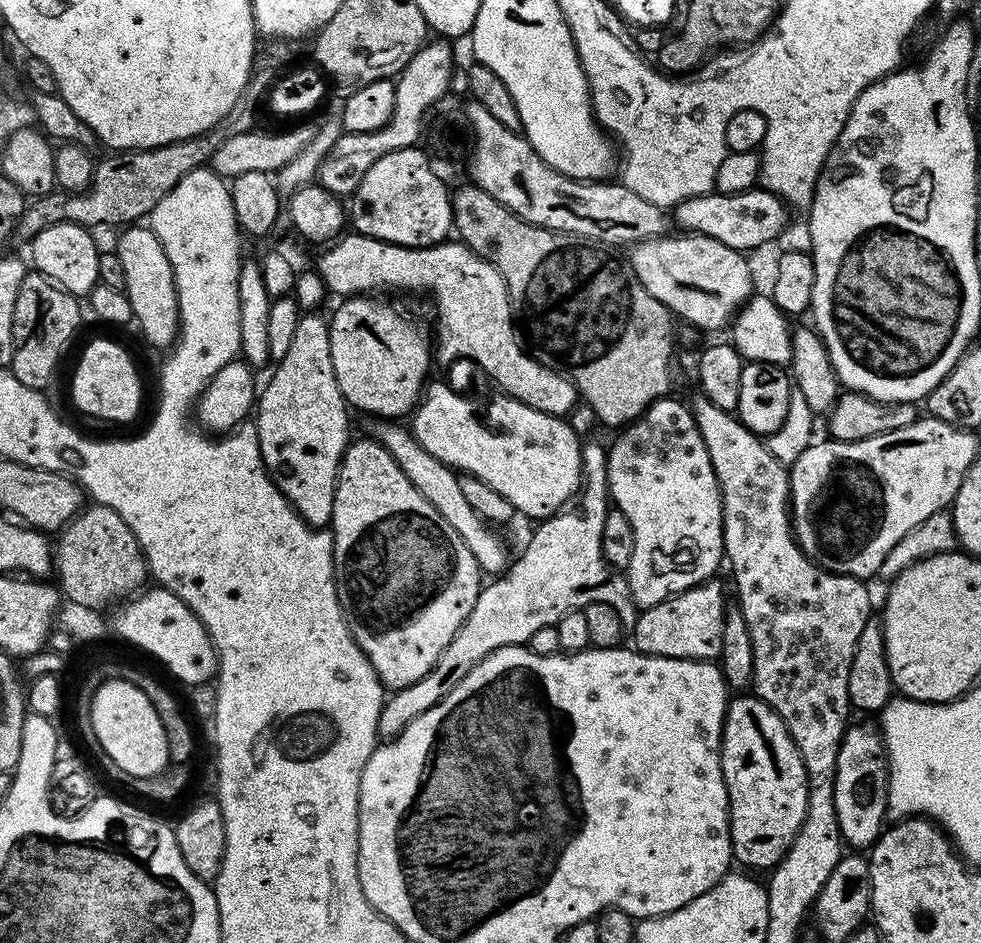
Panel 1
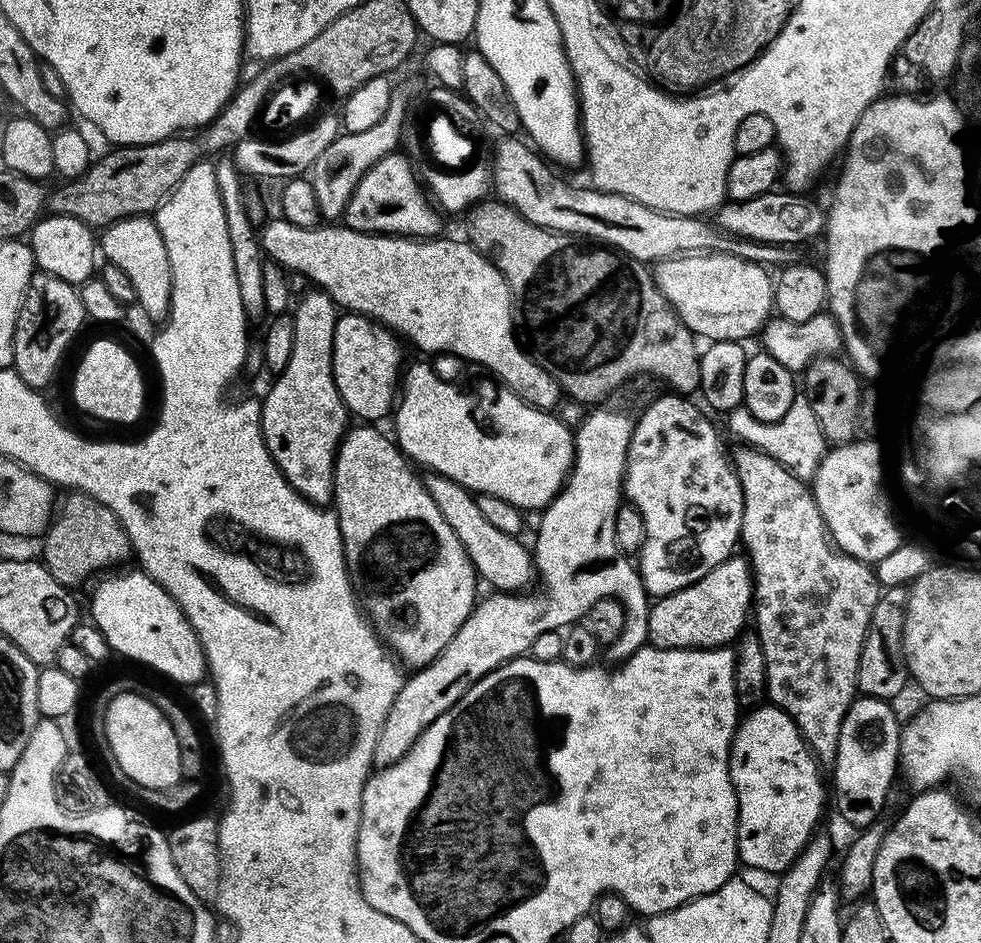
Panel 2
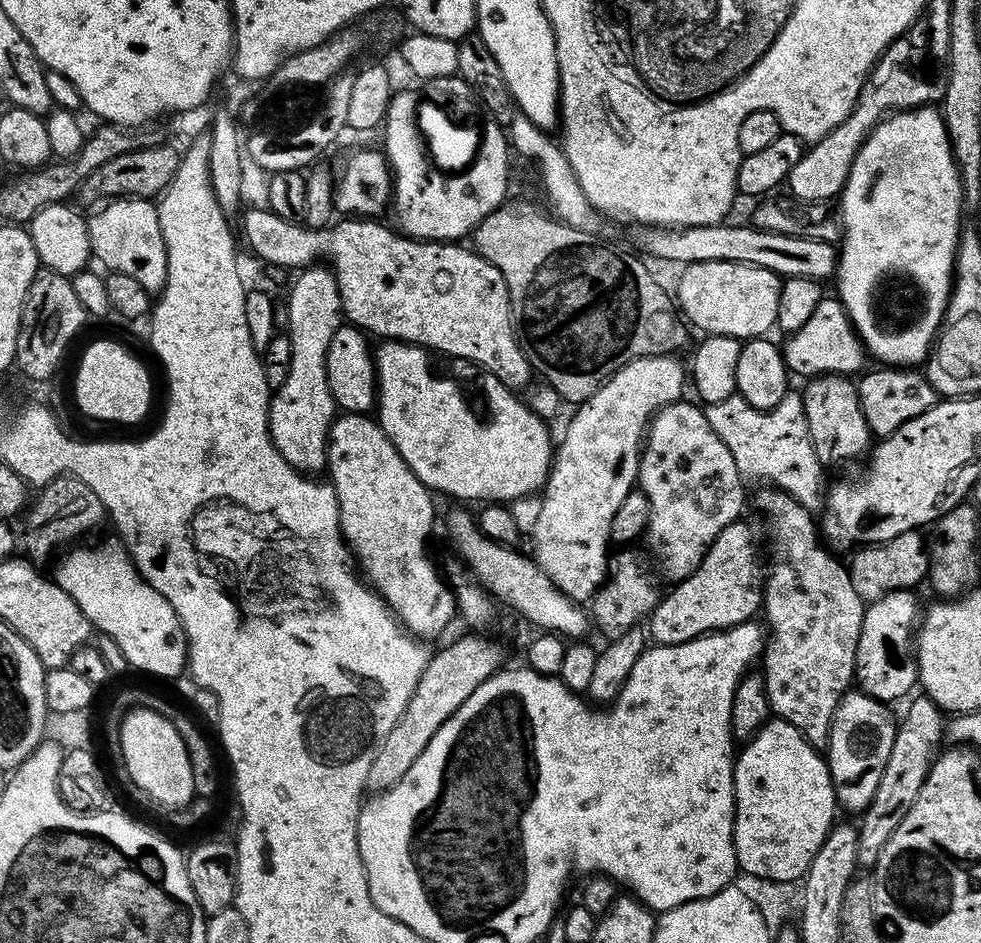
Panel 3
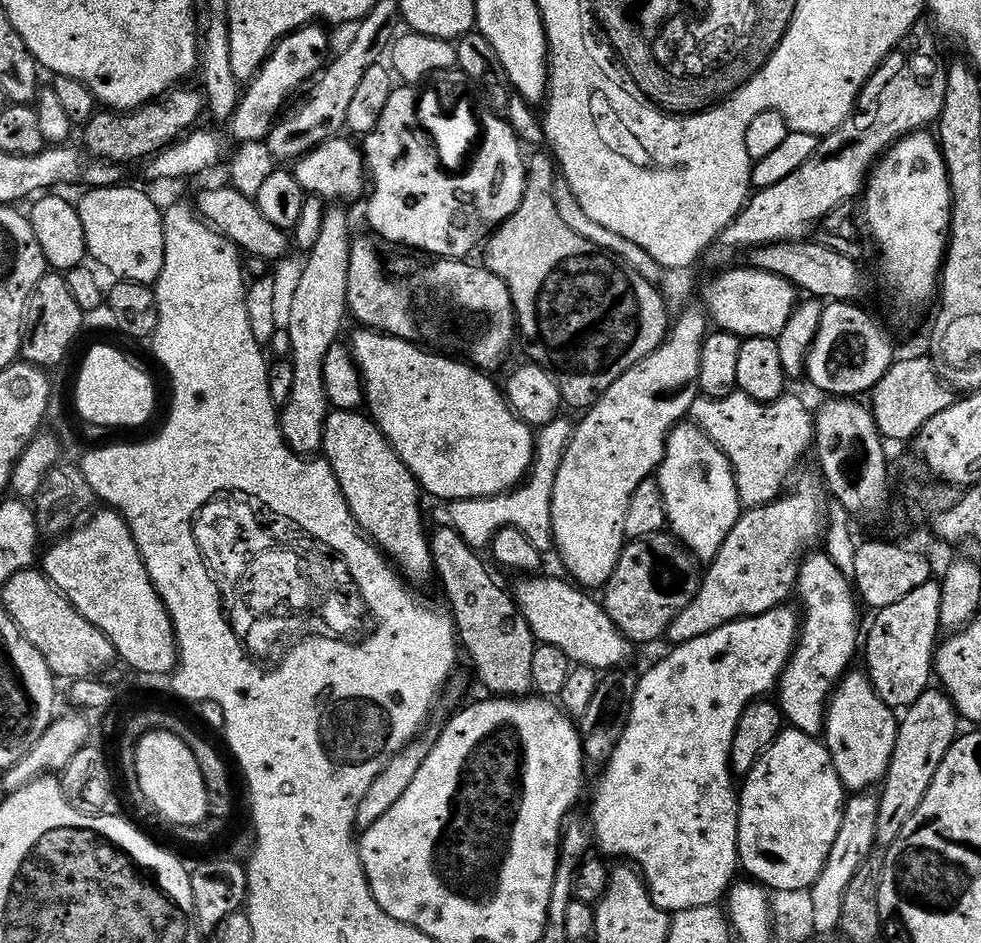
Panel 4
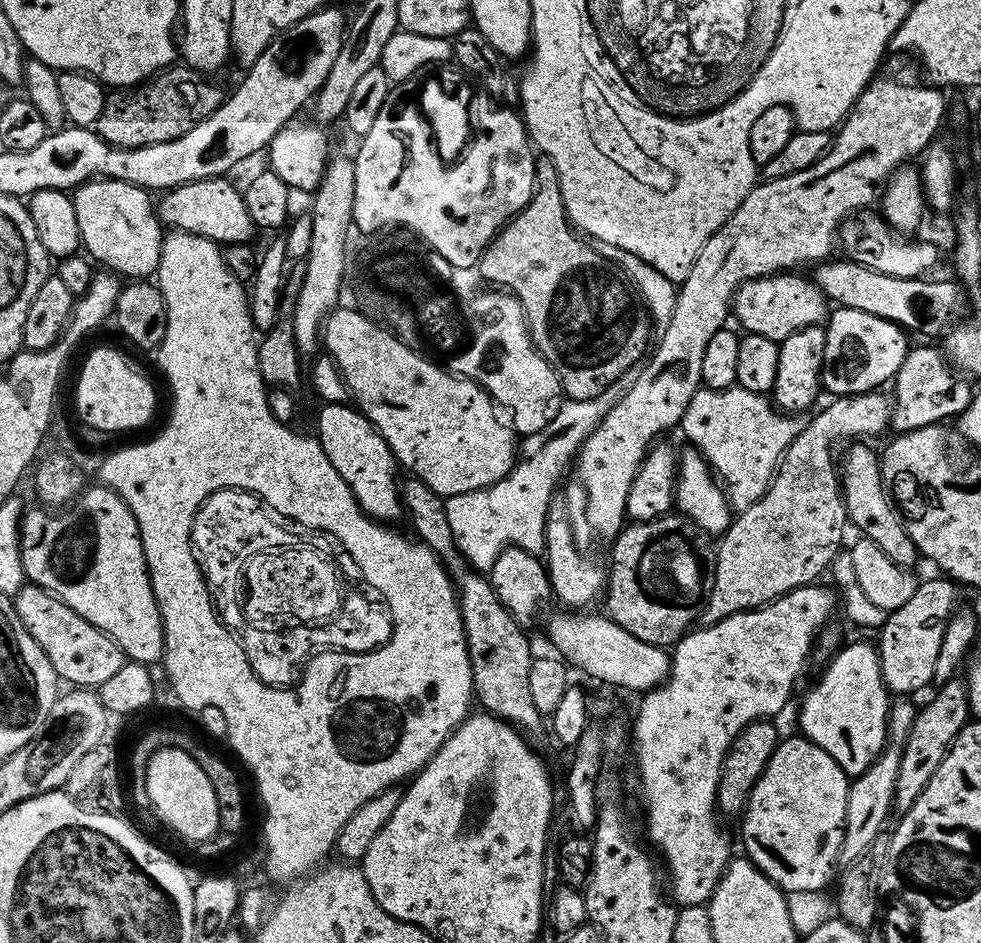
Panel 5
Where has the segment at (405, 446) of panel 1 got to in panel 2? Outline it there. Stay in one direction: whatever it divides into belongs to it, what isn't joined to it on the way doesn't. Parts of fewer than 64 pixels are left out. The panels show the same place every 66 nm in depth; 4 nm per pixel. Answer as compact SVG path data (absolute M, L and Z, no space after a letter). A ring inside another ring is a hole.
M428 474L423 477L424 488L434 498L434 506L442 510L442 518L450 525L450 530L458 534L458 542L466 550L472 567L476 569L476 575L481 581L493 584L496 592L519 593L528 583L534 580L534 556L531 551L524 549L523 539L502 534L498 526L494 526L478 510L476 496L468 489L446 478L435 474Z

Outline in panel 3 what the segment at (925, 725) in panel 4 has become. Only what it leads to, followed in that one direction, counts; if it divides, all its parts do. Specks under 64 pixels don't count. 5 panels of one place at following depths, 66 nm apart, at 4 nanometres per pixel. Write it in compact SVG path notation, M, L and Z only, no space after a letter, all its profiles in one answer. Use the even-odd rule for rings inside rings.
M923 694L917 696L917 700L907 701L908 709L904 712L904 721L901 719L896 725L894 746L890 746L890 758L886 758L886 770L882 770L878 790L874 790L870 806L864 809L858 820L856 862L861 869L875 869L880 852L886 846L886 842L890 842L890 834L898 830L898 822L902 822L902 818L910 814L910 806L914 806L914 802L920 796L924 779L927 778L932 761L941 747L940 739L946 736L945 713L930 697Z

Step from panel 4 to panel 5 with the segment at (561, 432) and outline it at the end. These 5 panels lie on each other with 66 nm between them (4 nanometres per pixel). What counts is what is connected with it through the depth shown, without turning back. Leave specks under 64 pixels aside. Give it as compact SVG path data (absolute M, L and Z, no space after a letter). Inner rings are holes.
M612 386L602 395L589 400L565 399L558 414L554 414L554 418L546 422L542 430L519 441L518 459L508 475L485 488L454 494L445 499L450 530L454 530L456 545L471 567L487 573L494 566L494 558L498 558L498 554L509 545L527 552L543 553L546 522L553 507L552 495L556 492L556 483L563 478L564 467L573 463L585 438L600 424L617 399L618 392Z

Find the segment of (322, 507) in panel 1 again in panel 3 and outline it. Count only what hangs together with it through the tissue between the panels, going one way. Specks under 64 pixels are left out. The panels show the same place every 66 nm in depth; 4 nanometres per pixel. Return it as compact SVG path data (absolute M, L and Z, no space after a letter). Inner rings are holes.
M309 266L299 273L300 276L292 284L288 292L288 329L286 335L292 341L290 354L290 374L286 374L286 382L271 393L268 401L268 433L272 444L286 458L286 462L301 474L324 472L328 463L328 429L338 415L334 398L330 394L330 382L326 378L326 354L330 346L330 338L342 327L342 309L340 291L336 285L336 275L328 266Z

